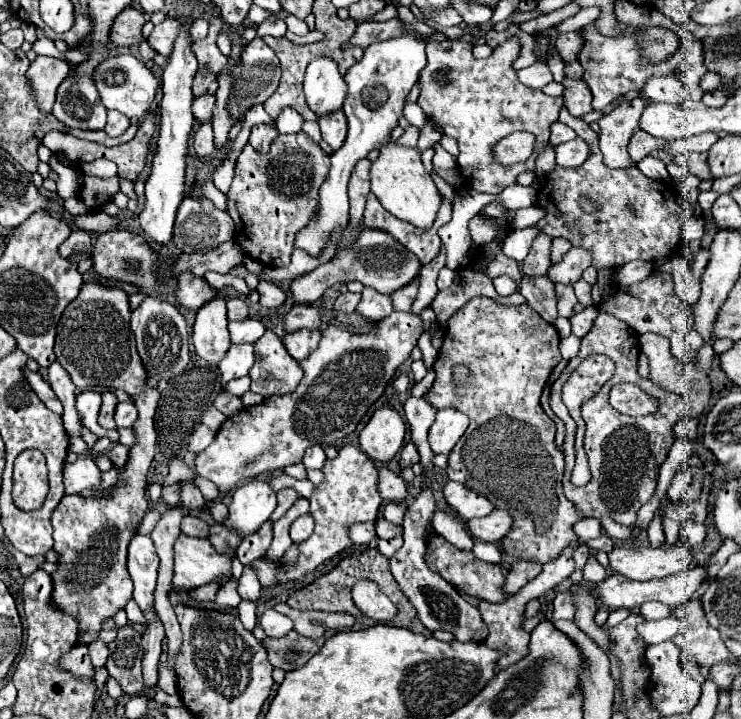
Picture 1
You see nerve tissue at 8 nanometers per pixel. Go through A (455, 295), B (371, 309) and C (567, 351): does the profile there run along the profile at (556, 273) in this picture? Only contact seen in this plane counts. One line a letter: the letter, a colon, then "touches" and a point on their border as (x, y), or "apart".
A: apart
B: apart
C: apart

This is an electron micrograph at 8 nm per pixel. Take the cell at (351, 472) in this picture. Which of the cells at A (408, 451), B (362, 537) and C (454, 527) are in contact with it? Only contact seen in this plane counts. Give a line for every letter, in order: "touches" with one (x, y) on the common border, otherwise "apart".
A: apart
B: touches (351, 525)
C: apart

